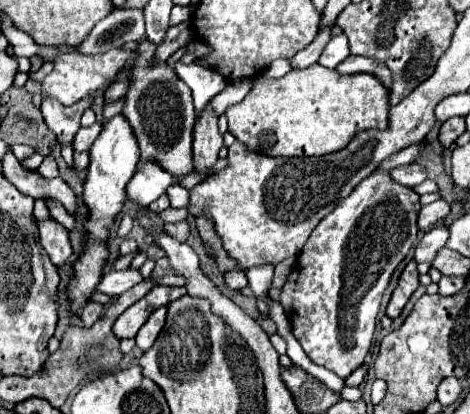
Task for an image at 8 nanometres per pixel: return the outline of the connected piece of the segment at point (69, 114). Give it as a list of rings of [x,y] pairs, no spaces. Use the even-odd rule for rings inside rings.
[[[43,97],[41,113],[43,113],[47,127],[57,135],[57,139],[67,141],[71,145],[71,141],[79,129],[79,119],[81,119],[83,111],[91,105],[91,101],[93,101],[93,97],[85,97],[85,101],[79,101],[79,105],[65,107],[51,97]]]

